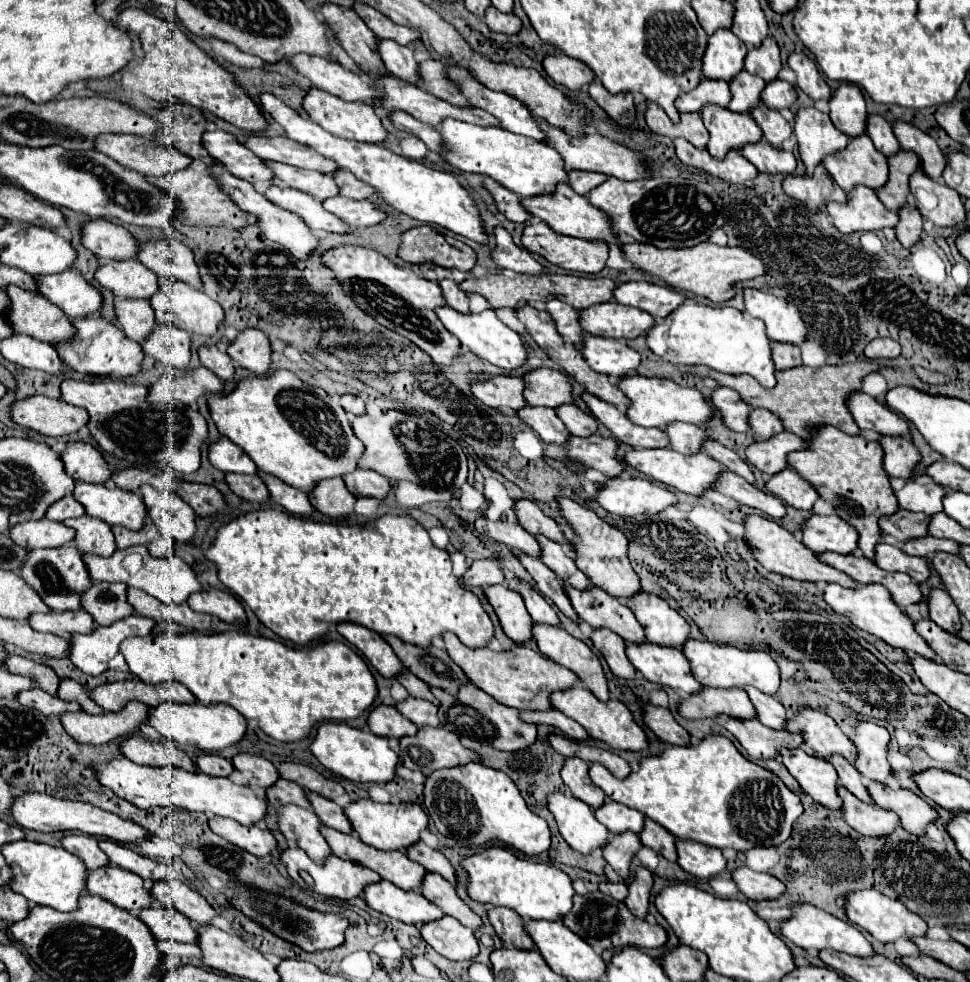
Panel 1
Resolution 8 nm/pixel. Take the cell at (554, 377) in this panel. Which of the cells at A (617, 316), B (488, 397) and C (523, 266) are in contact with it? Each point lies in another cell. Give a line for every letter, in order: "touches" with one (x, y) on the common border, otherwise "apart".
A: apart
B: touches (523, 391)
C: apart

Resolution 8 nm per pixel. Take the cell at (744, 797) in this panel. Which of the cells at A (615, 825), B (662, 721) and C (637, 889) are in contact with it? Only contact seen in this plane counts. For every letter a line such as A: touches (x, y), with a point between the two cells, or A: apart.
A: touches (627, 806)
B: touches (679, 745)
C: apart

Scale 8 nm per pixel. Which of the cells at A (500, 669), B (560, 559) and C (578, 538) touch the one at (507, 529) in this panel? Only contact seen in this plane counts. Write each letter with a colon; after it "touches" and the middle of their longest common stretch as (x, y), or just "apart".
A: apart
B: touches (538, 546)
C: apart

